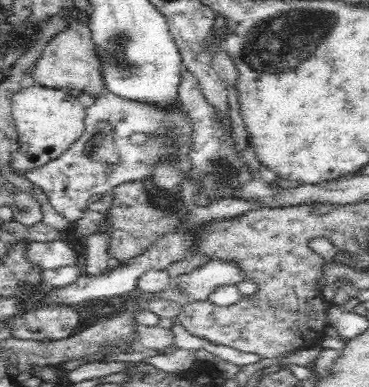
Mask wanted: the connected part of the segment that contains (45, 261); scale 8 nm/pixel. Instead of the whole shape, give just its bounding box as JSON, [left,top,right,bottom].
[26,240,79,270]

